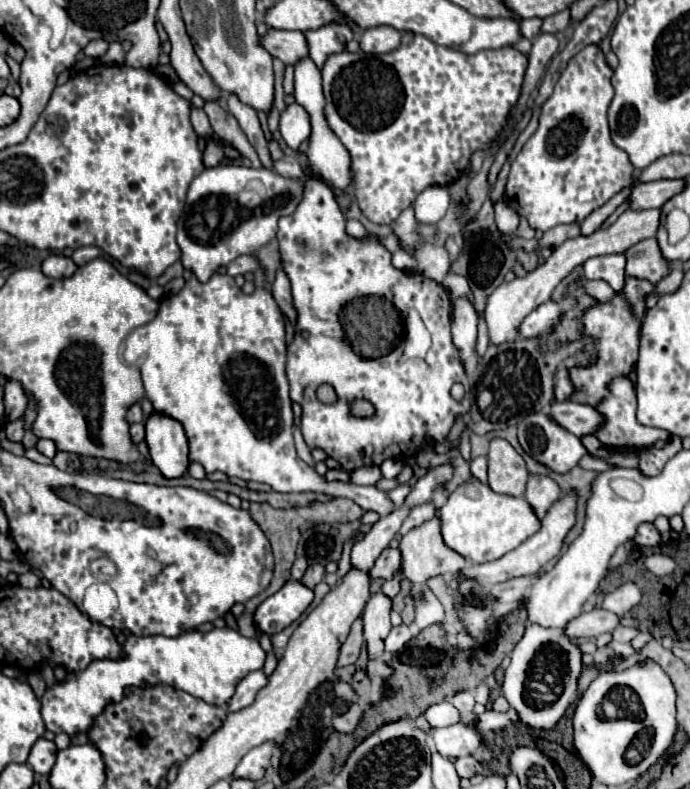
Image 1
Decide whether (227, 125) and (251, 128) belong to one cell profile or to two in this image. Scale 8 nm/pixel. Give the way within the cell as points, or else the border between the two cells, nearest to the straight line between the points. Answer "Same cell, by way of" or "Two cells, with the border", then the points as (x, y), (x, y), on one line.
Two cells, with the border (229, 113), (237, 119), (243, 134), (245, 134), (251, 146), (257, 152), (262, 167)

